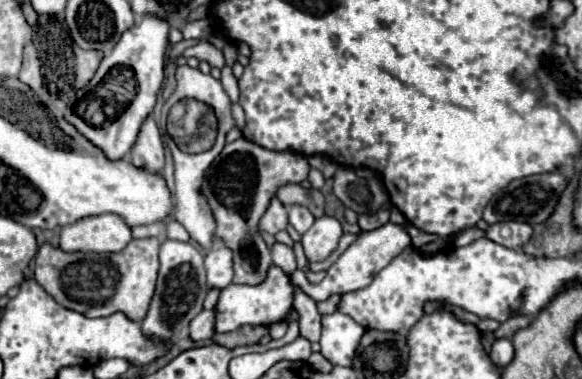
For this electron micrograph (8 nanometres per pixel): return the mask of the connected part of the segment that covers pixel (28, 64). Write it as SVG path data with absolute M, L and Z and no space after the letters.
M27 44L25 48L25 56L23 56L23 68L17 76L21 82L29 84L29 88L33 92L39 92L43 86L43 76L39 72L39 58L37 58L37 50L33 48L33 44Z

